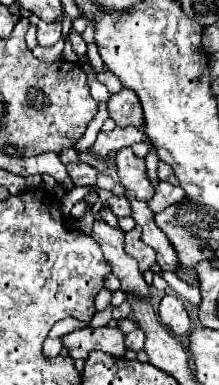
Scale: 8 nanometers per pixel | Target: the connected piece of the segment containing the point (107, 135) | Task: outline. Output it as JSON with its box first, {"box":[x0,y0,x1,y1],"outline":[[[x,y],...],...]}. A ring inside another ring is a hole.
{"box":[90,126,144,156],"outline":[[[116,126],[112,132],[100,132],[96,142],[90,146],[92,152],[100,156],[108,156],[110,150],[120,150],[124,146],[130,146],[134,142],[142,142],[144,132],[142,128],[120,128]]]}

